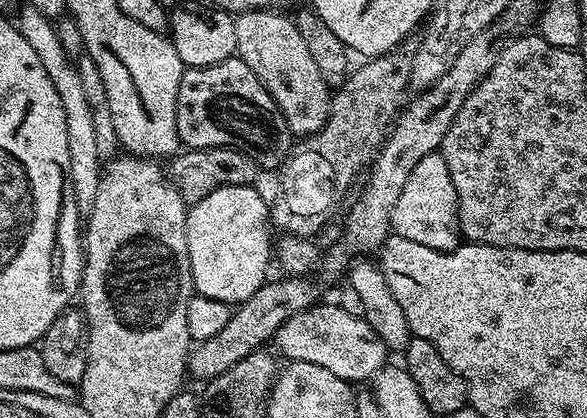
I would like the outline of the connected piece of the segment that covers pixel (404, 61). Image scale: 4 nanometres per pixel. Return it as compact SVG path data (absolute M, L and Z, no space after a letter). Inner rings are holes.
M394 50L382 56L366 59L352 69L349 77L341 83L340 88L332 93L329 102L327 122L315 134L304 137L292 145L291 151L281 164L277 176L277 197L271 200L271 224L278 233L316 237L316 232L329 220L329 215L337 208L337 203L345 196L345 191L357 176L357 171L364 169L377 154L402 105L405 88L410 85L412 55L407 51Z

